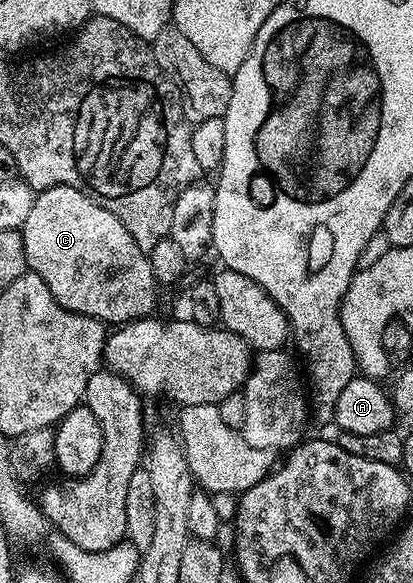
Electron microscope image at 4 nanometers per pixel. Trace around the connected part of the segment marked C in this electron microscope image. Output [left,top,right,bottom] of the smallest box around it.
[20,186,160,325]

